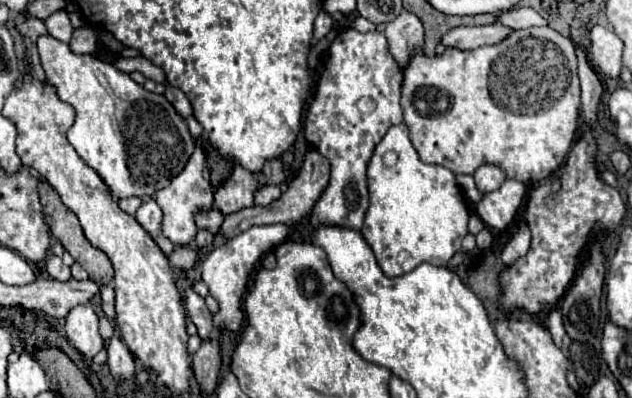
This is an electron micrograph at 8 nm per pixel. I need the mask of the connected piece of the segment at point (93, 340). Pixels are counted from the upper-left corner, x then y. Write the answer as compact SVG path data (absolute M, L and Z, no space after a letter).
M76 306L74 310L70 310L64 330L70 344L80 350L86 360L92 360L104 348L98 332L98 316L90 306Z

